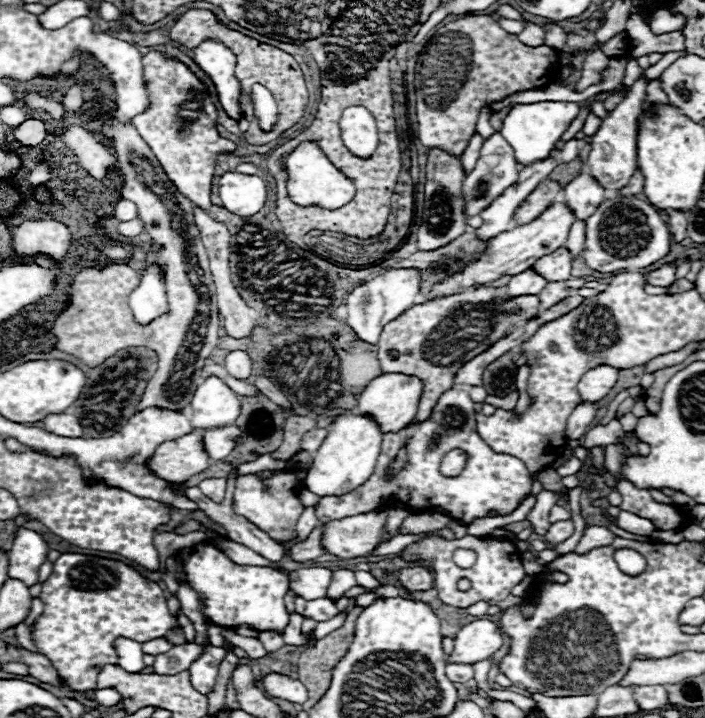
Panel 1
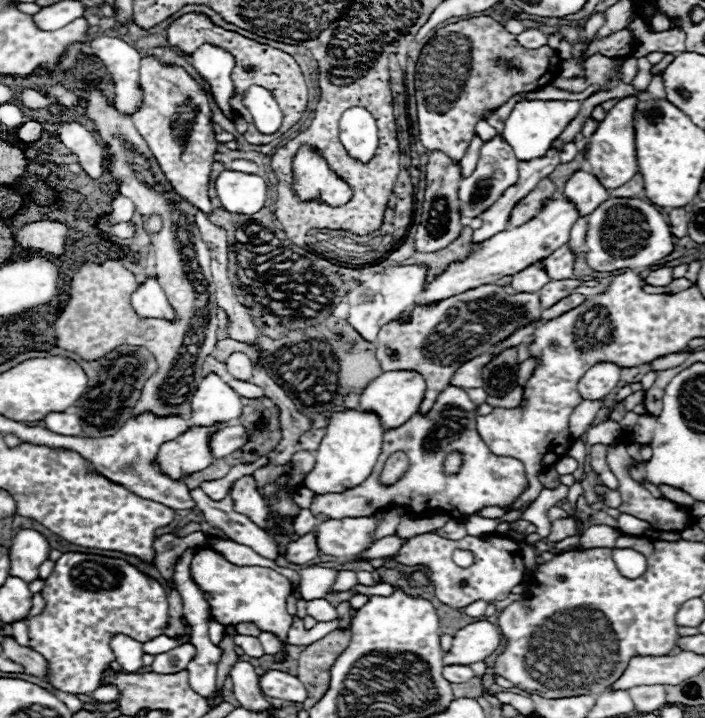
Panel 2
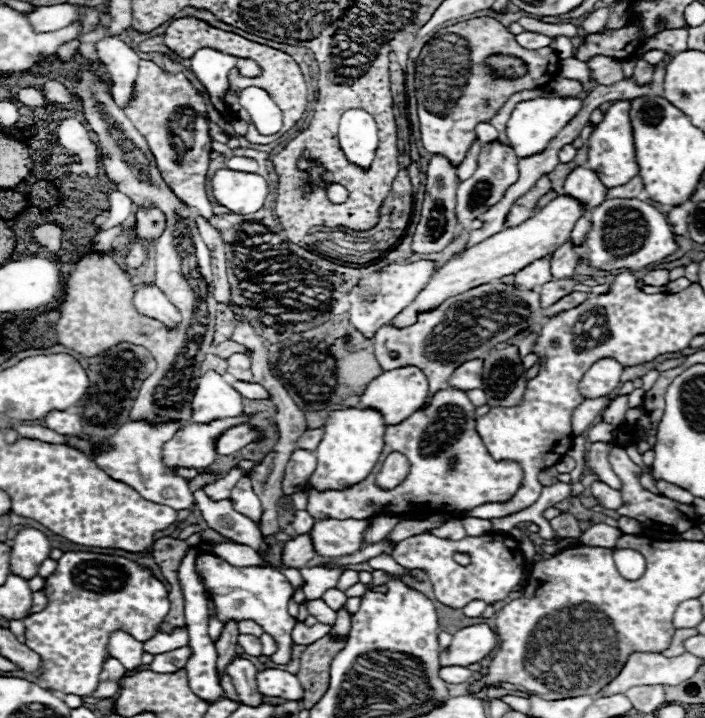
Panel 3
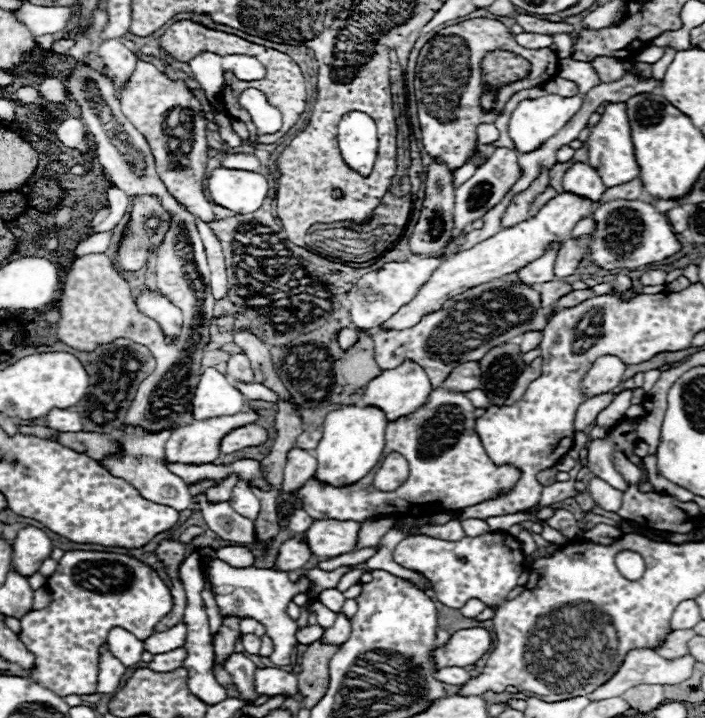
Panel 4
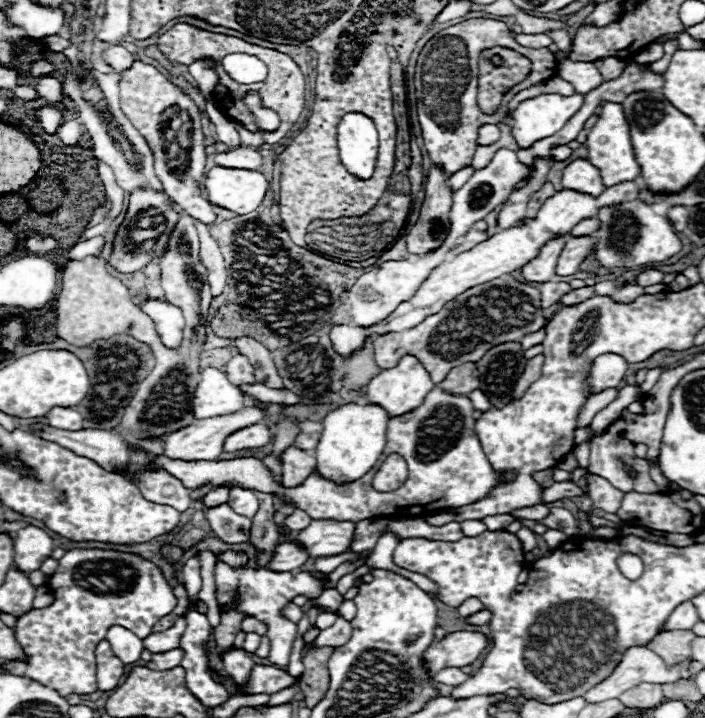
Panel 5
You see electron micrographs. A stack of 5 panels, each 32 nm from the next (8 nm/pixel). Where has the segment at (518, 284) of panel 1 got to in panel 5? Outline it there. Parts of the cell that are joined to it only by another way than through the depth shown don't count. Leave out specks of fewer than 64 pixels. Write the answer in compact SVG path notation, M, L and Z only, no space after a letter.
M566 234L562 238L552 238L550 242L546 242L546 248L540 250L538 258L530 260L522 268L522 276L526 282L546 282L556 274L556 262L558 262L558 256L560 256L568 236L570 234Z

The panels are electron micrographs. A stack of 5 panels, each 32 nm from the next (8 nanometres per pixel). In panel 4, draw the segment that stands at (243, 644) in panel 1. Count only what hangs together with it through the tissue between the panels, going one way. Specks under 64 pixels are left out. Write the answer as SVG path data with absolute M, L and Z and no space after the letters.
M244 634L242 636L242 644L244 644L244 652L258 654L258 650L260 650L260 636L256 636L256 634Z

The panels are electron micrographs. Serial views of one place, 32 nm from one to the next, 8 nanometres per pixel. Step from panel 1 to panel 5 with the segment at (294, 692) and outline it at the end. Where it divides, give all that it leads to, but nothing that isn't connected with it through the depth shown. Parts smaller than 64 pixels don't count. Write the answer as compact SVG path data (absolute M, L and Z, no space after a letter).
M256 664L252 666L250 672L250 682L246 684L244 692L248 694L274 694L286 686L292 686L294 678L290 674L286 674L284 670L276 668L276 666L262 666Z

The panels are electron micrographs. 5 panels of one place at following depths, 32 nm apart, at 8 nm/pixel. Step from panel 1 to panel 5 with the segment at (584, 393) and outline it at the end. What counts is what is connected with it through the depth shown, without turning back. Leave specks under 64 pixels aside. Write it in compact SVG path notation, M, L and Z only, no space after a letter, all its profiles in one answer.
M602 354L592 364L588 384L594 394L602 392L604 388L618 388L624 382L626 370L628 362L620 354Z

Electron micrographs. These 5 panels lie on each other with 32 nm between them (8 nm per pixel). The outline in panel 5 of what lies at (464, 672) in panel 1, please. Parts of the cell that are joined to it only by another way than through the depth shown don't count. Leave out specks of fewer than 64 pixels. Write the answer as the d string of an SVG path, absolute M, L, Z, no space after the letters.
M444 668L436 674L436 682L448 684L448 686L458 686L466 678L468 678L468 674L464 674L460 668Z

